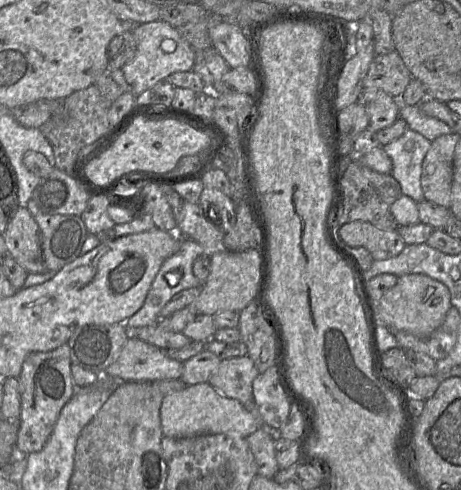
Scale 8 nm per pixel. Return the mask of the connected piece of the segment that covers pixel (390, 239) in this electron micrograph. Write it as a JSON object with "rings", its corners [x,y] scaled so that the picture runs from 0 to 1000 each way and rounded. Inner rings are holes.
{"rings":[[[766,451],[744,459],[740,488],[764,504],[792,504],[809,531],[837,531],[866,520],[881,502],[861,469],[829,469],[800,453]]]}

